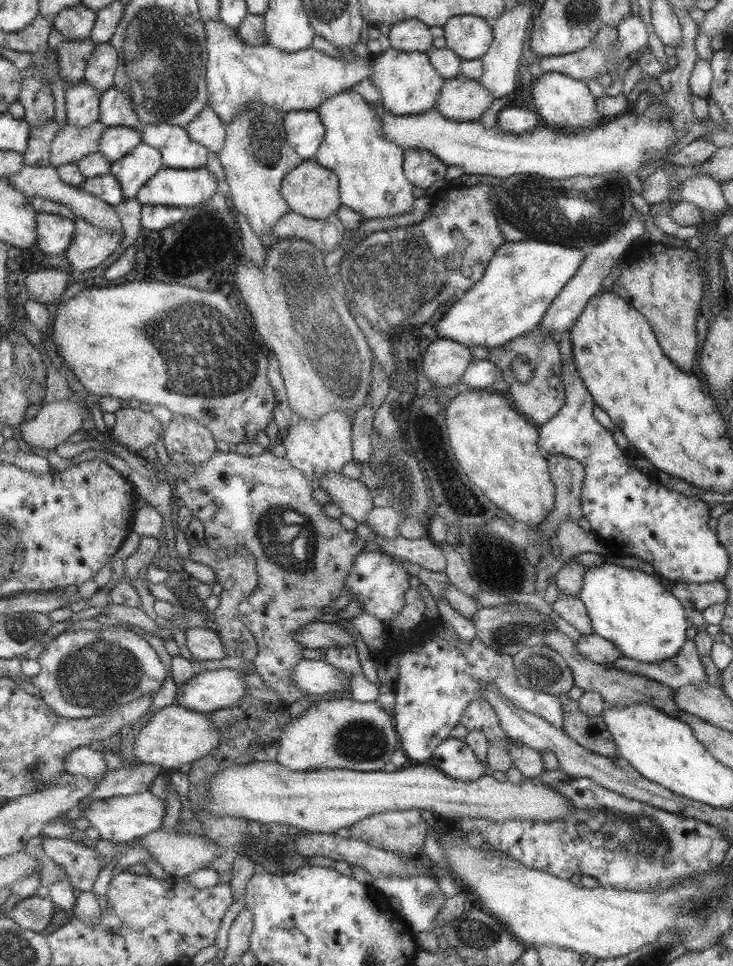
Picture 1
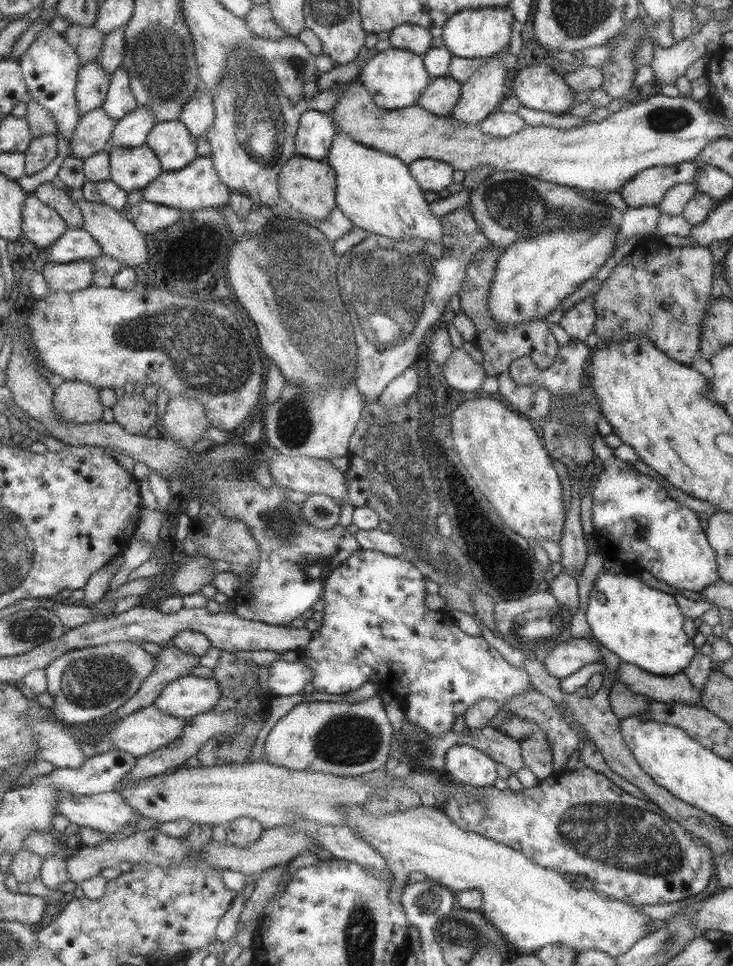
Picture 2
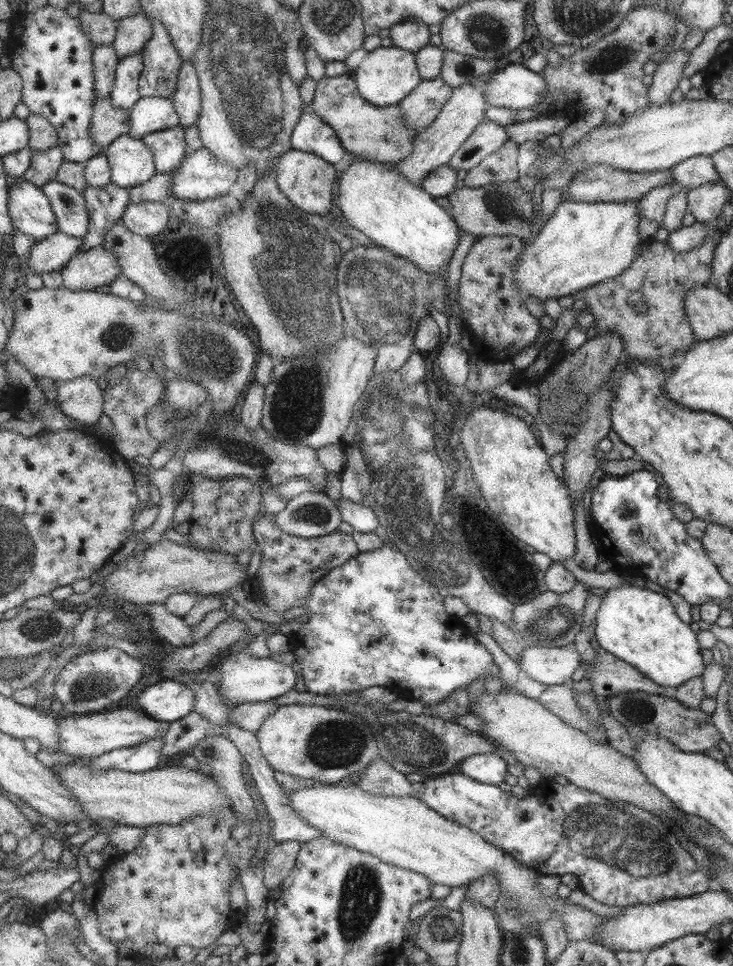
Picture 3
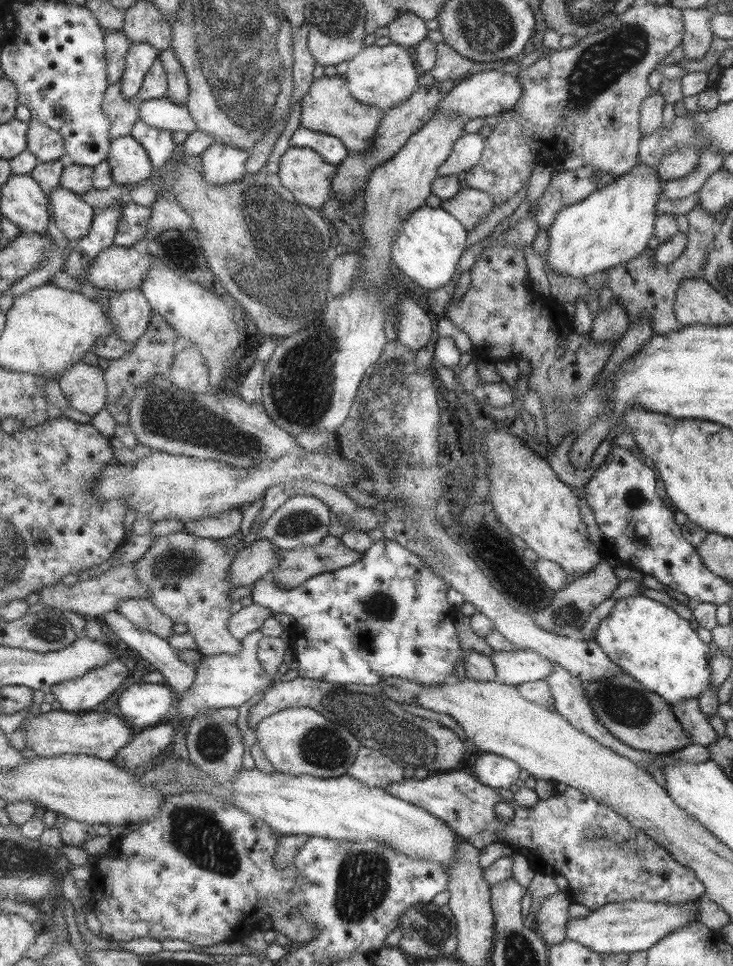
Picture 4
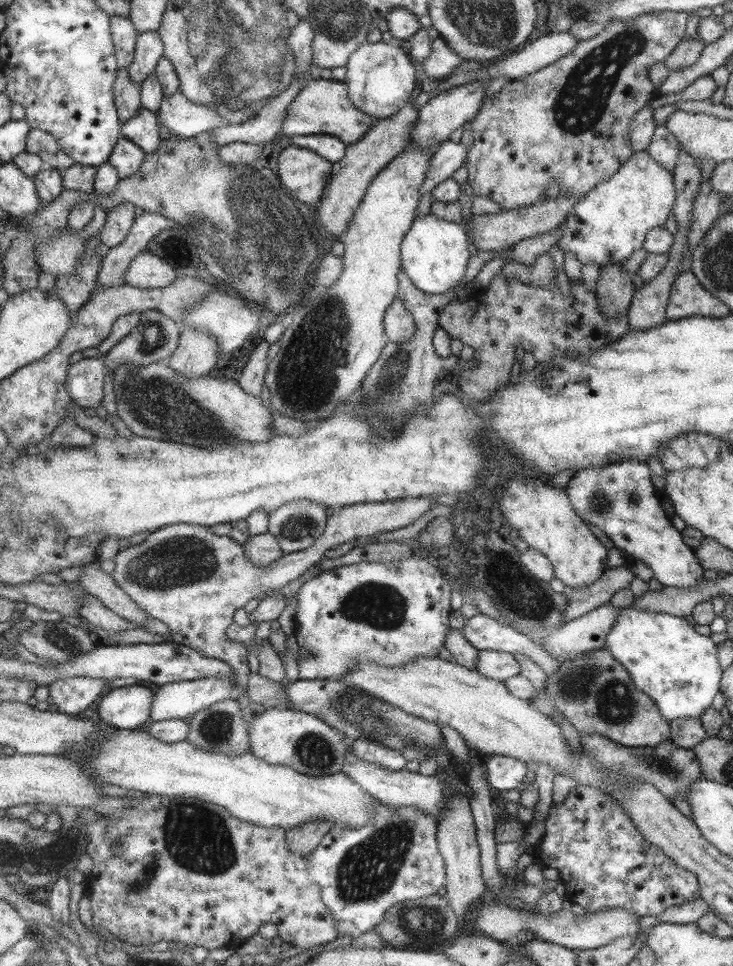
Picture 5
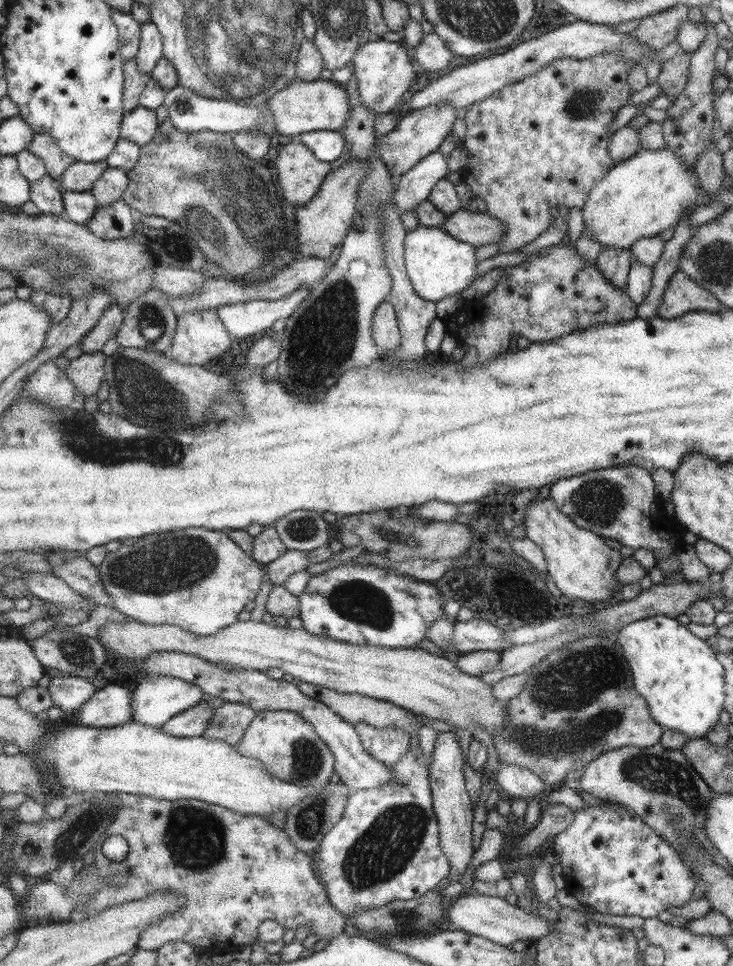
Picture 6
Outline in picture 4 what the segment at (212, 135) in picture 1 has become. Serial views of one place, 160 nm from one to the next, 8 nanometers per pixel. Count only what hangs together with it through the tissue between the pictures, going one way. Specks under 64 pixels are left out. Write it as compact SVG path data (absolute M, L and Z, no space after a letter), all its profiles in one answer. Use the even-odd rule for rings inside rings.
M172 48L162 51L160 59L167 72L168 91L165 97L179 105L186 105L191 89L182 62L175 56Z

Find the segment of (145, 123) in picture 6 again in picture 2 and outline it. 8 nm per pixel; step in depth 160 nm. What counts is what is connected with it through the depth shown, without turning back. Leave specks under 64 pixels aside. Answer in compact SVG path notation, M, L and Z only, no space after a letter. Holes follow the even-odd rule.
M178 118L161 120L149 134L147 145L157 154L164 172L184 170L199 158L198 138Z

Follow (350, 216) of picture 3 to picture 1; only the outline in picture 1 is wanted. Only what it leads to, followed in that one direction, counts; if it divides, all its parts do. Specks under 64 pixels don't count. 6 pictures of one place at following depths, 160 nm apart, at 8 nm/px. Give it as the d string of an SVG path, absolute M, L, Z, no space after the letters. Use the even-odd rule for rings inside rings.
M344 91L323 101L315 112L325 127L325 135L313 161L338 176L343 206L357 213L363 221L410 213L413 184L402 169L403 151L383 139L378 118L365 99L356 92Z

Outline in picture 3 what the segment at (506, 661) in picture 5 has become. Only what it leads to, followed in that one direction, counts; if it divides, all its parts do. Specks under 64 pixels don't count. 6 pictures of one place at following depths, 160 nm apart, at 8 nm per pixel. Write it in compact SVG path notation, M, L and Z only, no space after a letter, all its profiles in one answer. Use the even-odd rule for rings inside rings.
M572 645L565 647L524 646L519 656L519 670L525 673L528 682L537 681L544 685L563 685L570 682L570 677L581 664L580 657Z

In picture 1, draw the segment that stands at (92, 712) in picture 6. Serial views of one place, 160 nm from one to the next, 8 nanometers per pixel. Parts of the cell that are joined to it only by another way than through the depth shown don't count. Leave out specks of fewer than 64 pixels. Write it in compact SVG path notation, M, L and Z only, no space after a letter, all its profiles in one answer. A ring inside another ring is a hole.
M201 670L192 680L178 687L178 705L189 710L213 713L235 706L245 698L245 683L235 670Z

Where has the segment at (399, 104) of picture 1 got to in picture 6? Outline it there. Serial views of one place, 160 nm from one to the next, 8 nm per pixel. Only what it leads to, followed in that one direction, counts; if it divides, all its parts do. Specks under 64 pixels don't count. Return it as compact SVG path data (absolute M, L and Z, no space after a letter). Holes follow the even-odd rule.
M382 38L367 41L359 46L349 62L358 80L360 101L375 113L392 112L398 109L397 103L403 92L413 82L413 66L401 42L388 42Z

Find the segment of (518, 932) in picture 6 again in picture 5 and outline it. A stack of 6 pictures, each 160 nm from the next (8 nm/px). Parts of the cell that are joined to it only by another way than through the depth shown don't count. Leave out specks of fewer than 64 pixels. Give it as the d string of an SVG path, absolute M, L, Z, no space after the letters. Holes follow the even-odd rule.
M485 902L479 908L471 926L475 928L475 932L479 930L482 935L487 935L500 943L514 939L517 932L525 930L529 937L567 949L591 950L614 941L615 938L630 936L637 940L637 934L647 934L646 929L639 928L638 917L636 914L629 914L624 908L612 908L595 913L585 912L584 915L574 915L561 909L547 916L536 911L515 908L506 902Z

